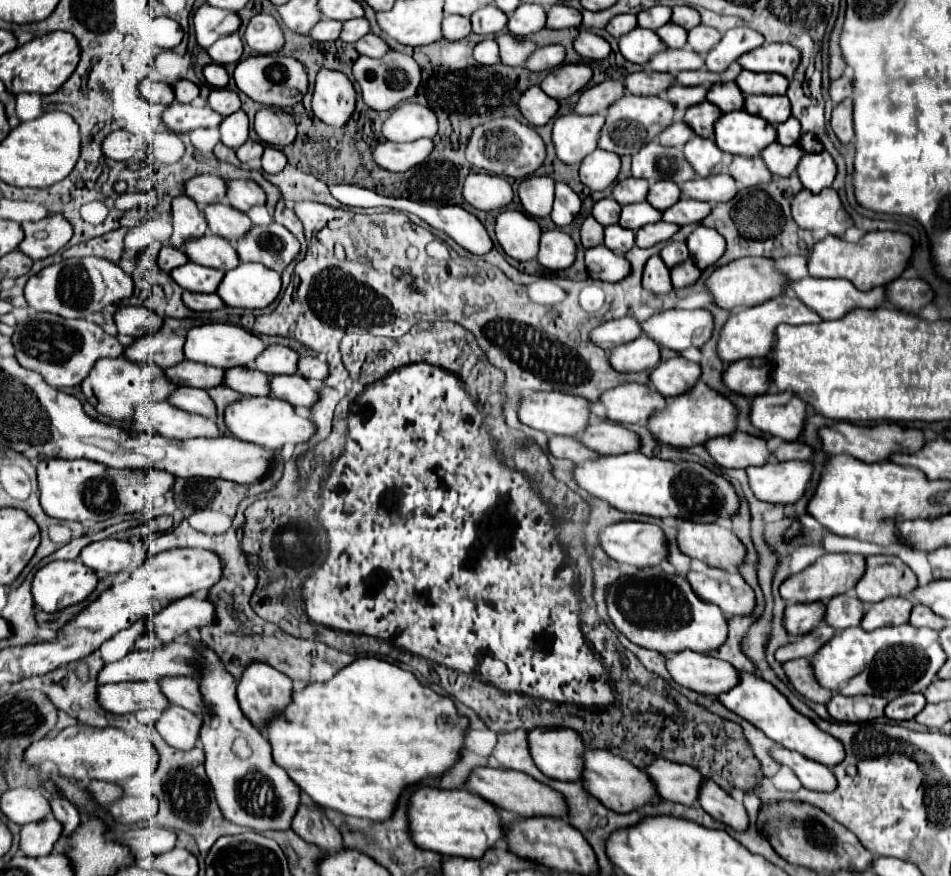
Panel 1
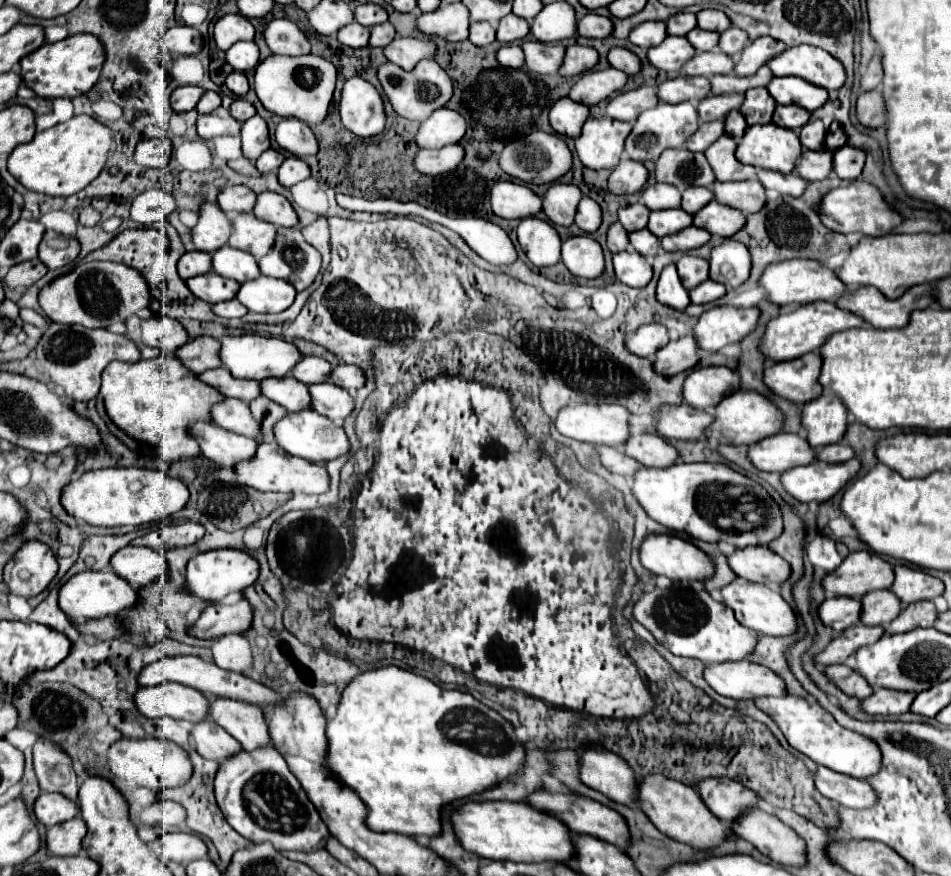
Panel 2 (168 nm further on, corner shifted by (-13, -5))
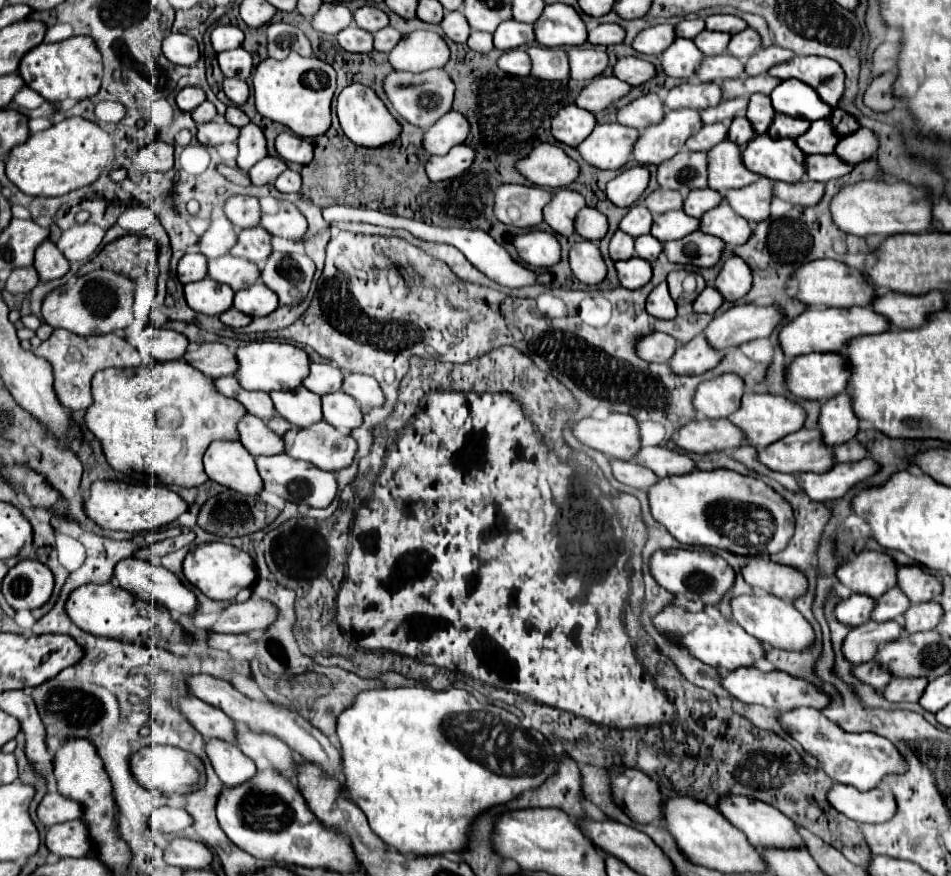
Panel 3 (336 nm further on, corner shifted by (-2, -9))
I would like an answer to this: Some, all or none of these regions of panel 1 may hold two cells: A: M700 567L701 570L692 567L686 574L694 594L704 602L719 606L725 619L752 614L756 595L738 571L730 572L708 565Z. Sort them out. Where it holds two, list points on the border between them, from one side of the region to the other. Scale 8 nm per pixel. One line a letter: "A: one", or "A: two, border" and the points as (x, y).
A: one

